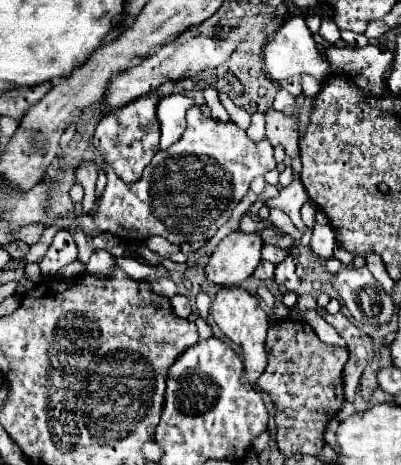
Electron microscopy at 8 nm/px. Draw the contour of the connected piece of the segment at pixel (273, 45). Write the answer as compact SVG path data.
M302 16L286 18L284 24L272 36L272 42L268 40L264 44L262 52L264 52L264 72L272 82L282 82L286 78L298 76L298 74L310 74L318 82L322 82L326 76L330 76L330 62L326 58L326 52L316 50L316 42L312 38L312 32L308 30L306 20Z

